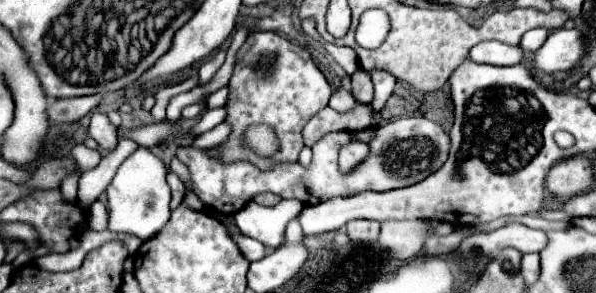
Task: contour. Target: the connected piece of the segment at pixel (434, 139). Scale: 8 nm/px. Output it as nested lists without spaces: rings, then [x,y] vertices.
[[[401,117],[383,127],[377,127],[371,141],[367,143],[371,147],[371,155],[367,155],[367,159],[363,159],[363,163],[359,163],[355,171],[343,173],[337,165],[337,149],[341,143],[347,141],[347,131],[325,135],[319,143],[311,147],[313,159],[309,167],[303,167],[299,161],[295,161],[275,163],[275,167],[261,171],[247,161],[223,163],[219,155],[209,155],[205,149],[195,147],[179,147],[177,159],[187,165],[191,173],[191,189],[199,195],[199,199],[217,213],[233,215],[241,210],[243,205],[247,205],[253,195],[263,191],[277,193],[282,199],[299,199],[301,203],[315,205],[333,197],[351,197],[361,191],[391,191],[399,187],[409,187],[437,171],[447,161],[449,153],[449,135],[441,129],[441,125],[425,117]]]

